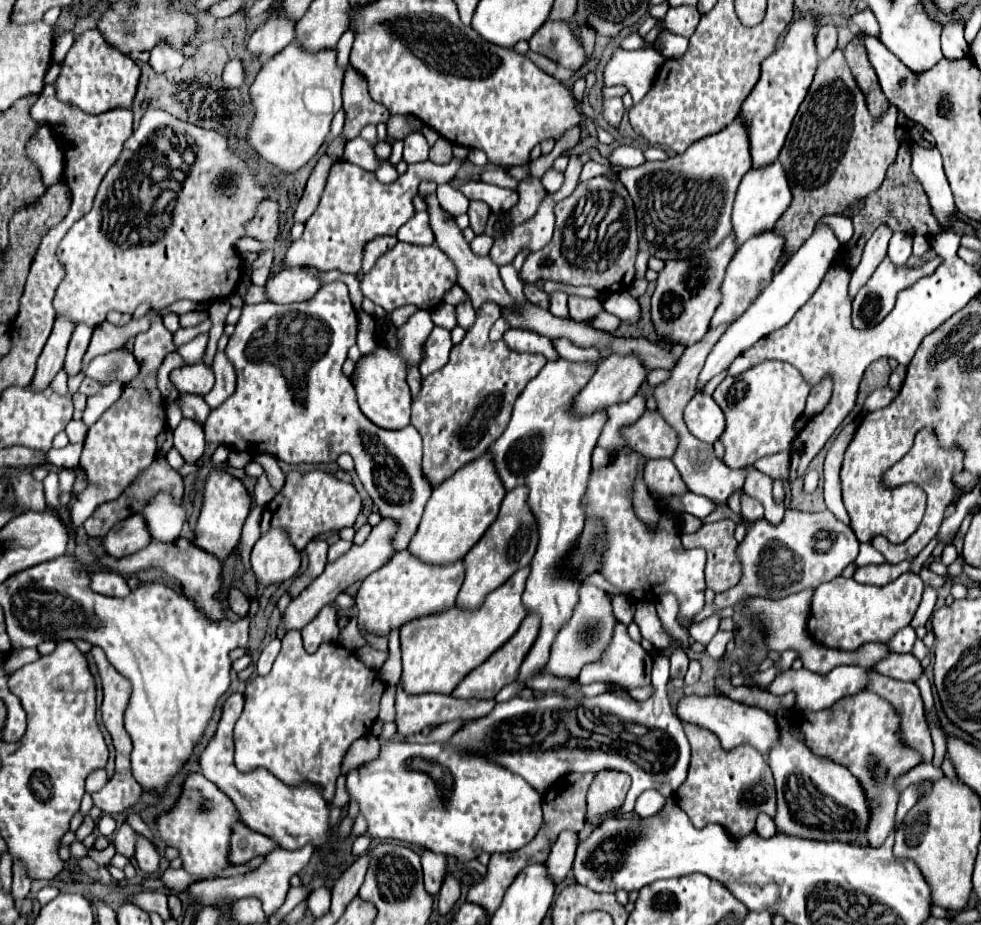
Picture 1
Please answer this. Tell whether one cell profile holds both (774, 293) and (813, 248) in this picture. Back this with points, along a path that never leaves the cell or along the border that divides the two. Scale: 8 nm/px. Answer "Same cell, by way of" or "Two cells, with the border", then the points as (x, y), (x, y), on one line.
Same cell, by way of (794, 271)

